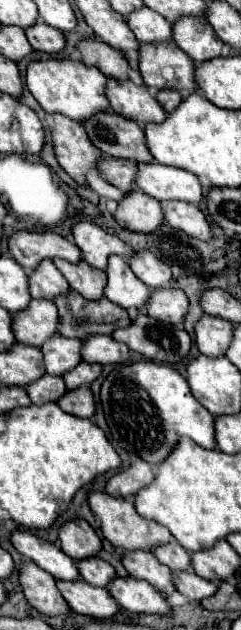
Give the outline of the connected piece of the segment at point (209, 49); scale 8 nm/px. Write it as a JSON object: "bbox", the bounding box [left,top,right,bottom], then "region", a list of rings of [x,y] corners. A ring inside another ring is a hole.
{"bbox":[173,18,223,64],"region":[[[181,18],[173,24],[173,38],[177,46],[197,64],[221,56],[223,42],[213,32],[205,18]]]}

